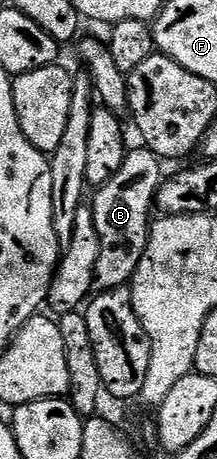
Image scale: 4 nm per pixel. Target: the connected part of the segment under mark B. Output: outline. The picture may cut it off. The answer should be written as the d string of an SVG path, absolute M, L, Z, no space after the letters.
M135 148L128 149L127 155L123 158L123 163L121 164L121 168L117 168L117 172L113 175L112 178L108 180L108 182L98 187L94 191L95 199L90 199L89 208L93 212L93 218L95 220L95 227L97 228L97 236L99 237L99 243L101 244L101 252L97 256L97 266L95 268L95 283L94 285L98 287L100 291L105 290L116 290L118 286L127 286L130 283L132 276L137 272L137 264L141 264L141 256L145 256L145 248L147 247L147 241L149 240L149 236L151 235L151 224L153 221L153 213L151 214L151 206L153 210L153 203L156 201L157 195L159 193L159 188L161 183L164 181L165 173L163 174L163 170L161 167L161 159L154 152L146 148L138 148L139 150L135 150Z

